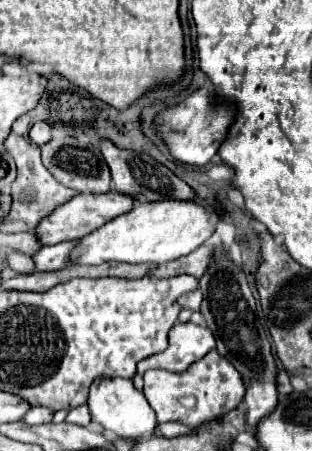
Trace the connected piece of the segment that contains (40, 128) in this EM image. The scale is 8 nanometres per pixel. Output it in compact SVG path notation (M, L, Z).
M46 121L34 123L32 129L30 129L30 139L32 139L34 143L38 143L38 145L50 141L50 139L52 139L52 125L48 125Z

